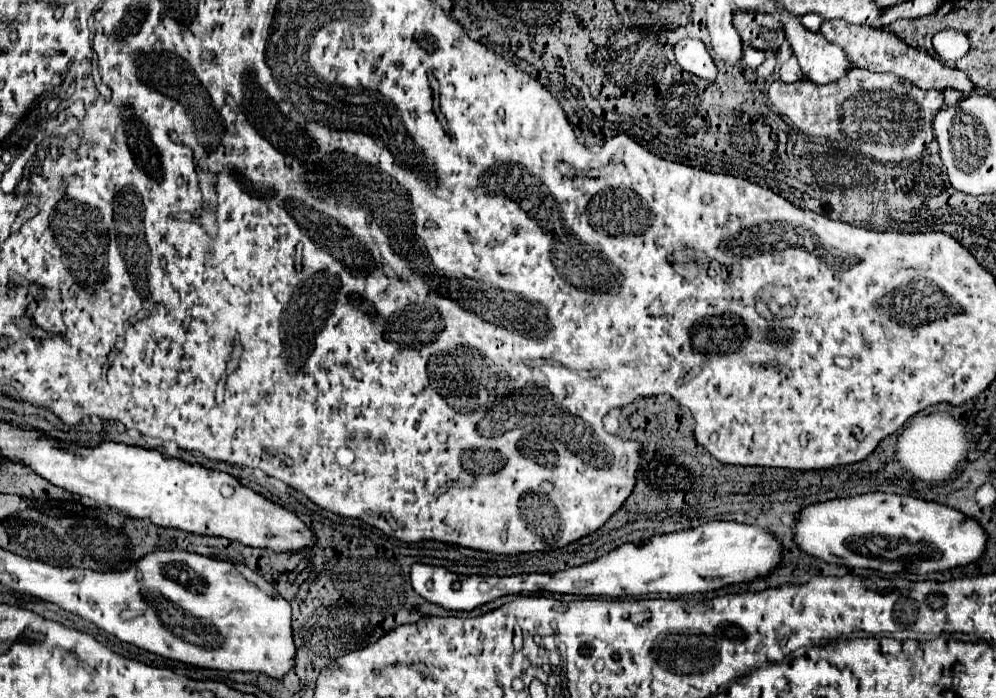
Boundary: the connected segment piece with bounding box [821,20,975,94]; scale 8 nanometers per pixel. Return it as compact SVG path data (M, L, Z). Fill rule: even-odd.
M825 20L821 24L821 34L831 44L841 46L847 60L851 60L851 64L857 68L867 68L871 72L893 72L899 78L905 78L923 90L953 88L953 90L959 90L963 94L971 94L971 90L975 88L965 72L951 70L951 68L943 66L939 60L935 60L925 50L917 50L917 48L903 44L895 34L885 32L883 28L873 28L867 24L859 24L859 26L851 24L849 26L845 20Z

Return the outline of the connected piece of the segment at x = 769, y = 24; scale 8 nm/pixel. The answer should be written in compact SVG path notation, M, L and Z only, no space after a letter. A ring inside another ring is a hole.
M735 12L733 24L747 46L759 50L777 50L785 40L781 20L777 14L761 14L761 12Z

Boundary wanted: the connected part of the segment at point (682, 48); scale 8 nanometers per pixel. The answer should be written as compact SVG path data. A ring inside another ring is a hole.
M683 38L675 44L675 60L691 74L705 78L705 80L715 80L717 68L713 64L713 58L709 56L705 44L695 38Z

